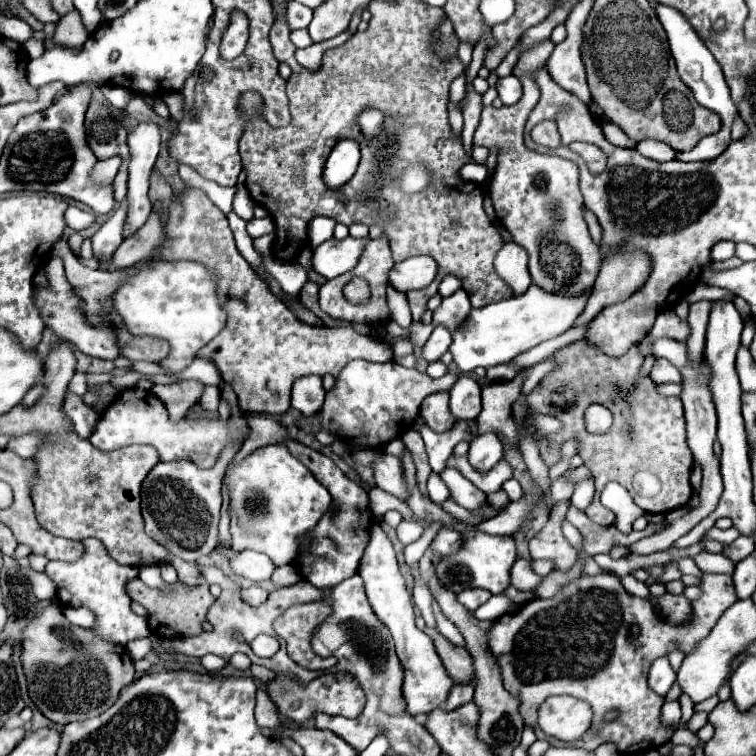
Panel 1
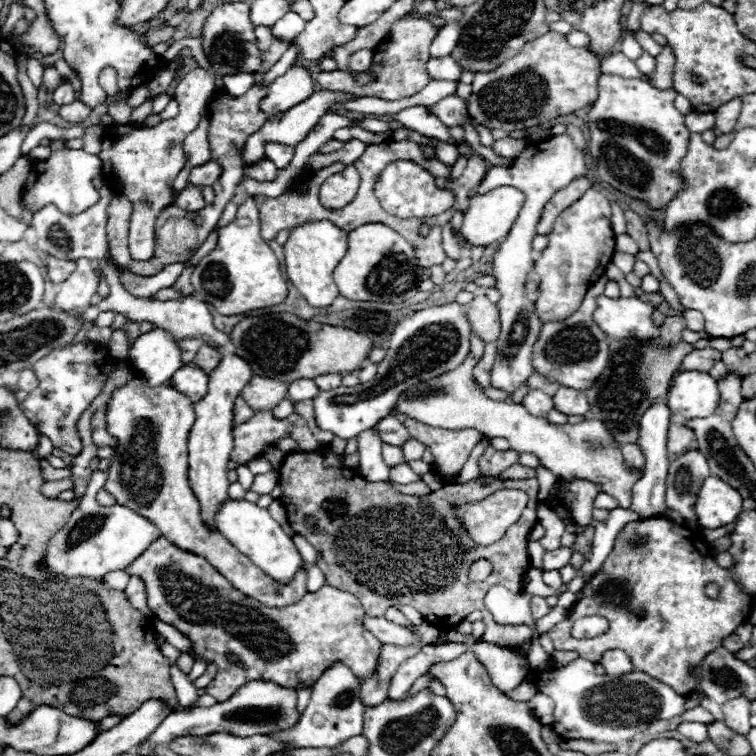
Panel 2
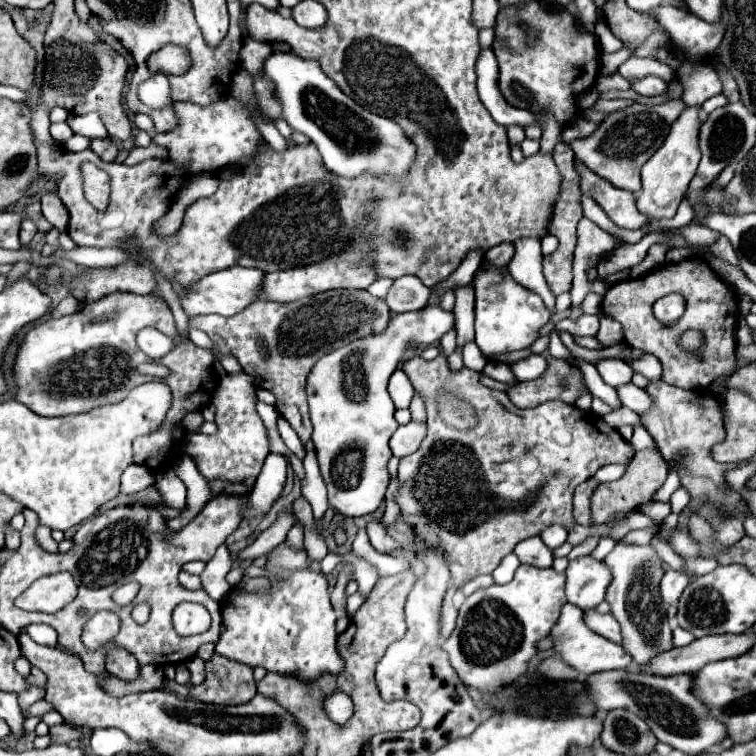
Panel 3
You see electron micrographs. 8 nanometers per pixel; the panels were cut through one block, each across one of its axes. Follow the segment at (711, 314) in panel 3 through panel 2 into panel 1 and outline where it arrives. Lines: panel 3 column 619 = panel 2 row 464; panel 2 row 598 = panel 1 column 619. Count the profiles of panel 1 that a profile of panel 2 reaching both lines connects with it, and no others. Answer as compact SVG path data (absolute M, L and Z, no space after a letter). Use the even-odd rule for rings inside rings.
M586 342L572 344L568 358L564 352L556 352L554 360L564 366L564 378L554 378L554 390L542 390L540 386L526 396L528 404L536 412L554 414L562 420L562 432L548 440L562 446L570 438L580 440L580 456L596 478L596 494L586 514L592 522L610 526L614 512L600 504L600 492L606 482L622 484L644 512L668 512L684 506L692 496L690 470L692 452L686 444L686 420L684 408L678 396L660 396L656 384L650 378L640 378L632 390L634 378L638 376L642 356L638 348L632 348L622 358L608 358L600 350L594 350ZM590 404L606 406L614 422L606 434L588 434L584 428L584 410Z

